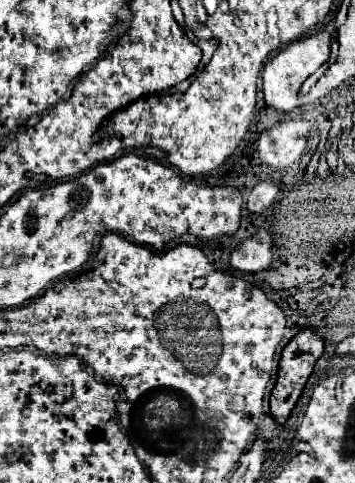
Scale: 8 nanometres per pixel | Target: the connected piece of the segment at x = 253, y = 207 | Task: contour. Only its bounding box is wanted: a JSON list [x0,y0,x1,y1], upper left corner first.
[248,181,278,213]

